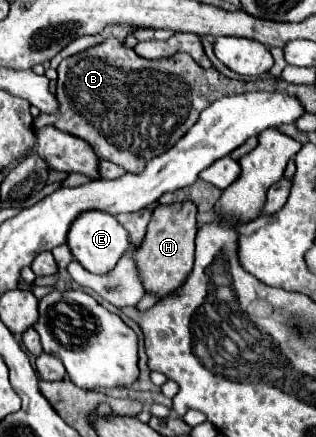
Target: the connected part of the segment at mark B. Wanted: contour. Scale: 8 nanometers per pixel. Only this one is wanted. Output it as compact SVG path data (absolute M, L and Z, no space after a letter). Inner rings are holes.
M107 40L65 58L57 72L61 112L57 116L39 114L33 120L35 130L51 124L79 136L91 144L97 158L131 172L141 172L147 160L169 150L197 122L199 114L221 96L259 90L285 92L289 86L277 78L255 82L231 80L215 68L201 68L185 54L173 56L173 60L145 60L117 40ZM141 72L149 72L149 76L139 76Z

